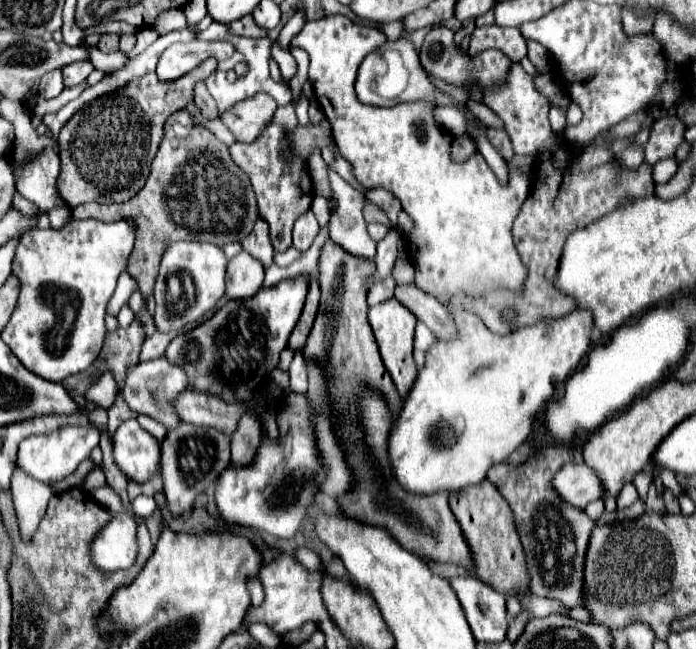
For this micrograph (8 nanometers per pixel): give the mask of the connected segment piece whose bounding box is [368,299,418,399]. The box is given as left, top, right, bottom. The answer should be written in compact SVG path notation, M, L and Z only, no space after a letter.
M390 299L390 301L384 301L376 307L372 307L368 315L370 315L370 325L372 325L372 331L374 331L374 337L378 341L378 349L380 349L380 357L384 361L384 367L388 369L400 397L404 399L408 395L408 389L412 389L416 375L418 375L414 357L412 357L412 339L414 339L416 319L396 299Z

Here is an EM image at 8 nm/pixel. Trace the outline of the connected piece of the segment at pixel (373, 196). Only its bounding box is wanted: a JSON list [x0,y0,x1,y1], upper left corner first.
[366,189,400,225]

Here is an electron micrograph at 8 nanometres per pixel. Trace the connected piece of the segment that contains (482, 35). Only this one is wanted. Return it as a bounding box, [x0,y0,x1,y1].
[468,25,528,61]

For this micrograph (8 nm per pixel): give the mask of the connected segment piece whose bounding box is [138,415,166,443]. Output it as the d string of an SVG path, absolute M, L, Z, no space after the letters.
M138 415L138 423L148 431L148 433L152 433L160 443L162 443L162 439L164 439L164 433L166 433L166 429L164 429L164 425L160 425L158 421L154 421L154 419L150 419L150 417L146 417L146 415Z

